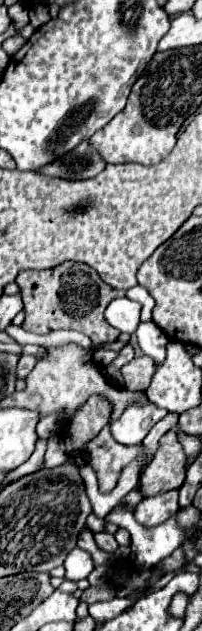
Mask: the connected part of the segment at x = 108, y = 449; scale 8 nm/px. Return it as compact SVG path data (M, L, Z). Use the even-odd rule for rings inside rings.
M108 426L86 446L86 452L92 456L92 468L98 474L100 490L110 492L116 486L116 480L122 468L132 462L142 446L136 450L128 450L128 446L118 446L114 438L108 434Z

